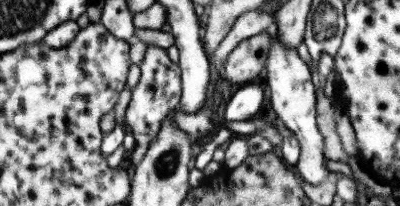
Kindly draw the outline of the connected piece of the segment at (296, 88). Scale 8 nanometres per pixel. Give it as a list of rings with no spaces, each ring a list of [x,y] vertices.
[[[276,26],[269,28],[271,34],[270,45],[268,46],[268,60],[266,63],[267,67],[267,82],[269,83],[269,90],[271,90],[271,100],[269,106],[275,110],[277,114],[277,120],[282,122],[289,131],[293,132],[294,137],[299,141],[300,144],[300,157],[294,166],[294,170],[297,175],[304,182],[309,184],[317,185],[321,184],[330,173],[327,171],[327,167],[323,164],[325,162],[325,155],[323,155],[323,136],[319,133],[317,127],[317,120],[315,119],[316,111],[316,88],[311,80],[311,72],[309,71],[308,64],[299,56],[299,53],[295,49],[286,47],[281,41],[279,36],[276,34]]]

